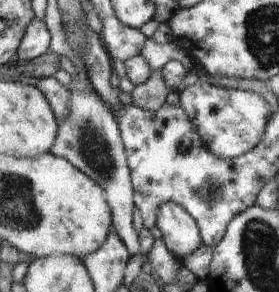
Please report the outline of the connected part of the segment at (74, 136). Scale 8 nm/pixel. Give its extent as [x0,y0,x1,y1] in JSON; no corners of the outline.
[50,73,143,255]

